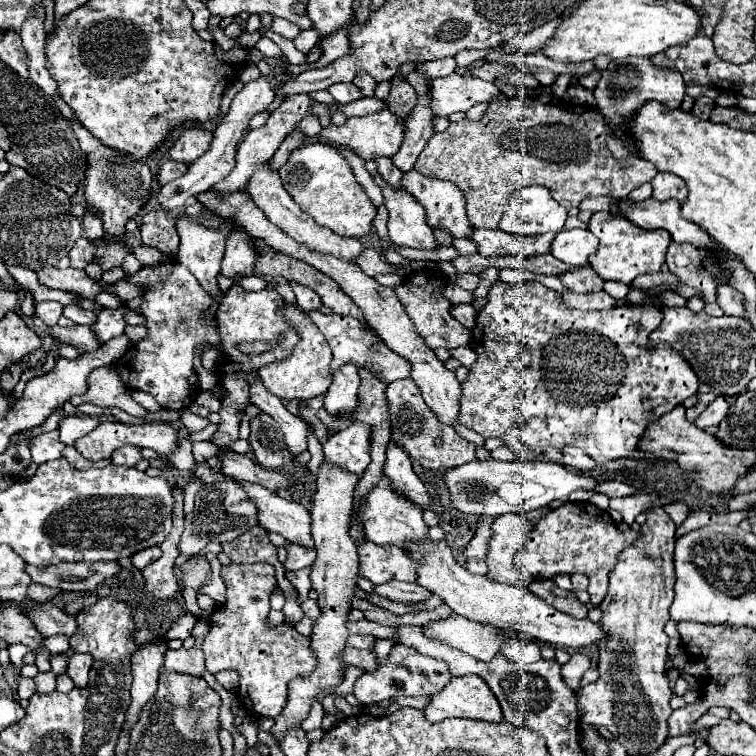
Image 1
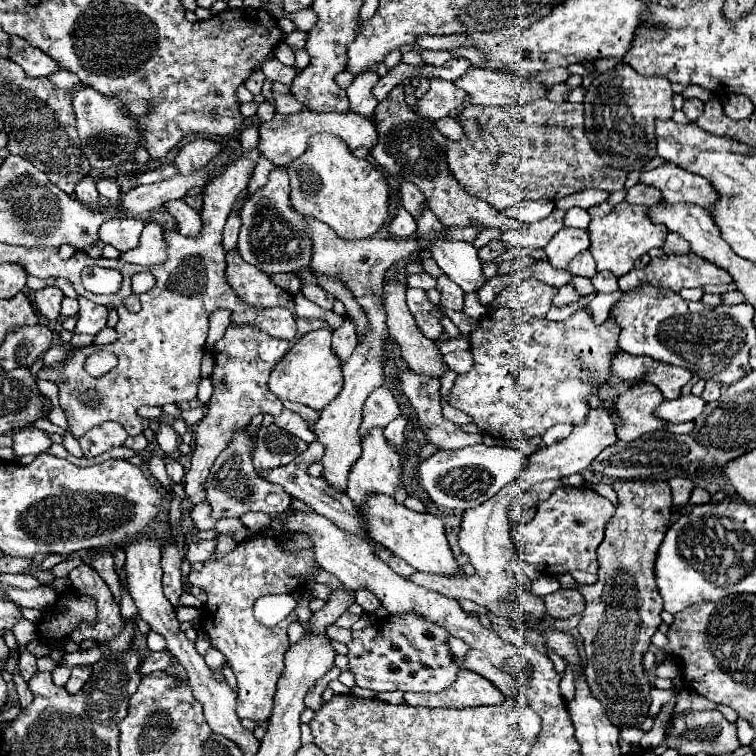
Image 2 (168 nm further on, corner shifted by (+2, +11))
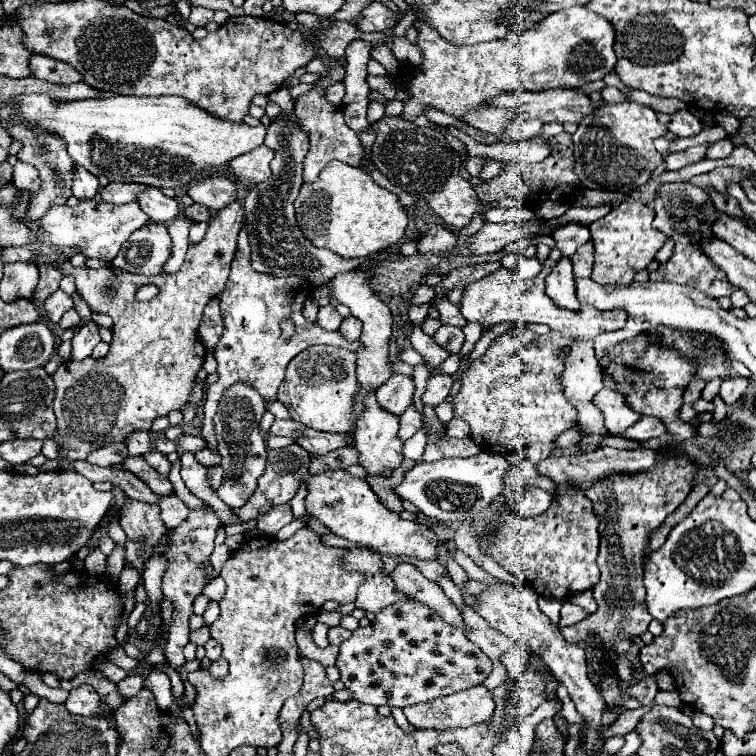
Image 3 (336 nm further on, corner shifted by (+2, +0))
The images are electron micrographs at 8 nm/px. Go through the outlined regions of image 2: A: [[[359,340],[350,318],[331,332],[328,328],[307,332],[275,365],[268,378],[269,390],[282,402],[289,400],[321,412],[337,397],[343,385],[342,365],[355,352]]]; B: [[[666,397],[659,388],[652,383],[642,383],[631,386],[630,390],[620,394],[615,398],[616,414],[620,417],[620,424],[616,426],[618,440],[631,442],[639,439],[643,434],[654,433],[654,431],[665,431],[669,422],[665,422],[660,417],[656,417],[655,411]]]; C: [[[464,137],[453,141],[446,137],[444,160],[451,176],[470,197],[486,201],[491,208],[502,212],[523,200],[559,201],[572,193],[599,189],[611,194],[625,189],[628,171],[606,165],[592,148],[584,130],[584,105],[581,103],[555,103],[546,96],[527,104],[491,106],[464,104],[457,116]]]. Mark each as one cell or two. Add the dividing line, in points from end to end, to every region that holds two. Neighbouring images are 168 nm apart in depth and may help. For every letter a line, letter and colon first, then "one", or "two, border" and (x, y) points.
A: two, border (332, 332), (330, 348), (338, 358), (341, 366)
B: one
C: one

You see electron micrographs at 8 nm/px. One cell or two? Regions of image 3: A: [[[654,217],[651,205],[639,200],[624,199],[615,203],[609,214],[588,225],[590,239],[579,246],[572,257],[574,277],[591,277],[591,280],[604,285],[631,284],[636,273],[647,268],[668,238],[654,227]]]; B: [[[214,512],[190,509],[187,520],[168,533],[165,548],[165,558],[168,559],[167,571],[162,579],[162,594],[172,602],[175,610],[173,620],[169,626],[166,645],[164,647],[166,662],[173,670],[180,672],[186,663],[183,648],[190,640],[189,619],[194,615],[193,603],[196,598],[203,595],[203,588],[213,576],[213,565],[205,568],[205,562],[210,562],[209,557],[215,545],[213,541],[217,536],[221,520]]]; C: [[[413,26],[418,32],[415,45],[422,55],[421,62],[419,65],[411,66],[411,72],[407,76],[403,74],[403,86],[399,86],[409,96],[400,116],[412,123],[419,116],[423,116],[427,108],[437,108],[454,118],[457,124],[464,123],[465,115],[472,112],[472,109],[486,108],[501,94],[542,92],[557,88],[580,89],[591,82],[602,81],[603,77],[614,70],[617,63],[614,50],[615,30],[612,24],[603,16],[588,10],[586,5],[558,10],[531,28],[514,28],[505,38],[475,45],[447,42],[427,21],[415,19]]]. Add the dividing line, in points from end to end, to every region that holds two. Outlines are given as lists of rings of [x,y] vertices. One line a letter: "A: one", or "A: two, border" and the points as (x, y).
A: two, border (591, 239), (593, 244), (593, 260), (590, 276)
B: one
C: one

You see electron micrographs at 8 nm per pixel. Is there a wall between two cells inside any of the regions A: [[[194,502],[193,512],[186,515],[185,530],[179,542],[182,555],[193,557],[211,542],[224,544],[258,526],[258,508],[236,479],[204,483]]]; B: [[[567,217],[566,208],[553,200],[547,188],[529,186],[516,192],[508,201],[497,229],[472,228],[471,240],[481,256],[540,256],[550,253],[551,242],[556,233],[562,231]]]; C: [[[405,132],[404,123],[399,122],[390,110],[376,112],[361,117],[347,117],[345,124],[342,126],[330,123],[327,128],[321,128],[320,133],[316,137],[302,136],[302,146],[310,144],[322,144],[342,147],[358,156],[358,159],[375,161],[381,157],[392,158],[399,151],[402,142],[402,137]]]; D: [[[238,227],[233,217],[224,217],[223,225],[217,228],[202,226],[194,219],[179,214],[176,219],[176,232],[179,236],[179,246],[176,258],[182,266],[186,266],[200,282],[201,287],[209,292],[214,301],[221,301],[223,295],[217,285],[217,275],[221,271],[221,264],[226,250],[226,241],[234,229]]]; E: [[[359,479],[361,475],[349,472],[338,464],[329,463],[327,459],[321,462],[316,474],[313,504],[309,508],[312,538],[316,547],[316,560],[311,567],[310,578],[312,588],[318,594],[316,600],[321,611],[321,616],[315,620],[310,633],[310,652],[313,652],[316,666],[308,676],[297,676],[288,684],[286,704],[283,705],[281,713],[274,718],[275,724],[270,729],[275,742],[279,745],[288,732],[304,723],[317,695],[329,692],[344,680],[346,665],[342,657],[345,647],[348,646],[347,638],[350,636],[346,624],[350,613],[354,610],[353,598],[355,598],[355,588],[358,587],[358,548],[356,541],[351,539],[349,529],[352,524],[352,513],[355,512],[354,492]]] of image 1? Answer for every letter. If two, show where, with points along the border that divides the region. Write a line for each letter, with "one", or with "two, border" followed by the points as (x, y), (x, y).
A: one
B: two, border (498, 229), (522, 235), (543, 232), (555, 233)
C: one
D: one
E: one

